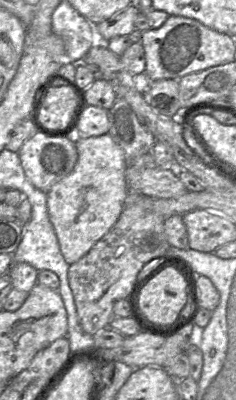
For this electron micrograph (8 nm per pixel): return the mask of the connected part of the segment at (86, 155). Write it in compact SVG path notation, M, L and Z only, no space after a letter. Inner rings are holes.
M109 133L96 137L75 137L75 145L78 160L74 169L47 193L49 219L61 253L69 265L85 256L115 225L128 194L126 155Z

